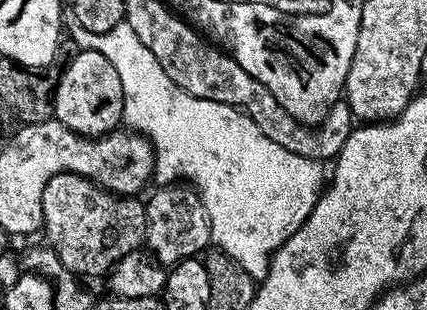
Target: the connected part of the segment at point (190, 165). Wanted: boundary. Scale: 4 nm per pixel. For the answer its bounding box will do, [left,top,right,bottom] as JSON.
[73,23,326,279]

